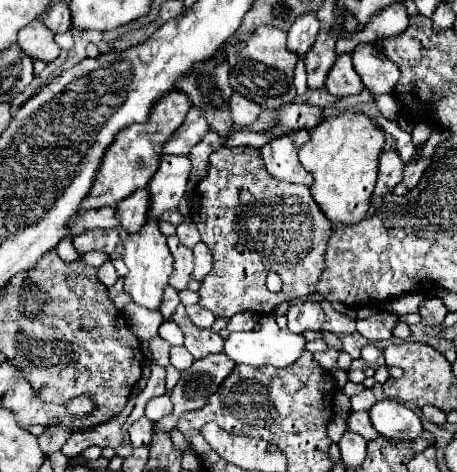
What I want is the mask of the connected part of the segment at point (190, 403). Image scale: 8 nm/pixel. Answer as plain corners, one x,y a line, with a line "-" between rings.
222,353
196,359
188,371
180,373
180,381
170,393
170,399
174,403
172,413
154,423
154,427
162,429
164,433
170,433
177,426
182,413
204,407
208,397
218,391
220,383
232,373
232,369
234,363

